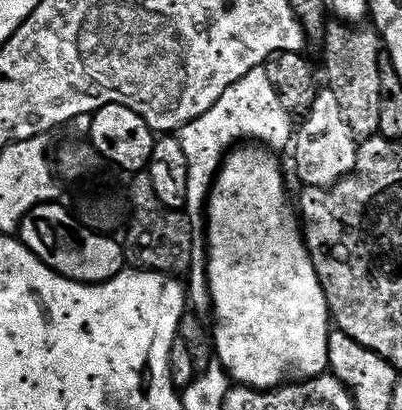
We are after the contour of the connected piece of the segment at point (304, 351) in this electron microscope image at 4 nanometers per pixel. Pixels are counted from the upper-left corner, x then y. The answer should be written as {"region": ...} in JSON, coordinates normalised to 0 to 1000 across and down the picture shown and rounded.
{"region":[[[652,354],[587,356],[557,385],[510,498],[515,690],[525,698],[525,749],[545,795],[530,807],[530,856],[587,937],[637,949],[682,949],[806,912],[818,895],[813,822],[828,805],[823,759],[764,610],[746,537],[726,498],[714,498],[704,417],[674,378],[682,376]]]}

